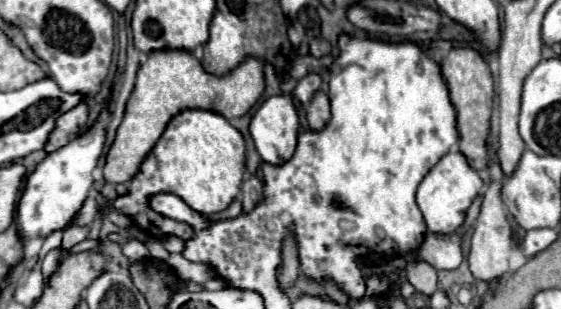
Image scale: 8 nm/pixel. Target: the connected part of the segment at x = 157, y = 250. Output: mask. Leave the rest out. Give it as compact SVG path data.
M148 240L145 244L149 249L151 257L162 261L166 261L166 259L168 259L170 254L166 251L166 249L164 249L163 243L156 240Z

